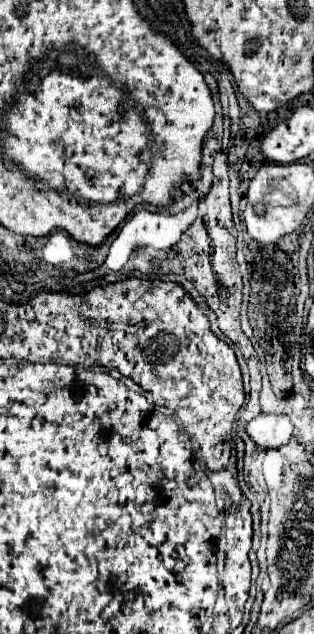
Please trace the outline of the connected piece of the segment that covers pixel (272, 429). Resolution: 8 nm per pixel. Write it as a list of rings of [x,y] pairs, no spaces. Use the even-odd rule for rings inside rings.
[[[259,414],[247,424],[247,434],[263,450],[277,450],[277,446],[285,446],[293,438],[293,424],[287,416]]]

